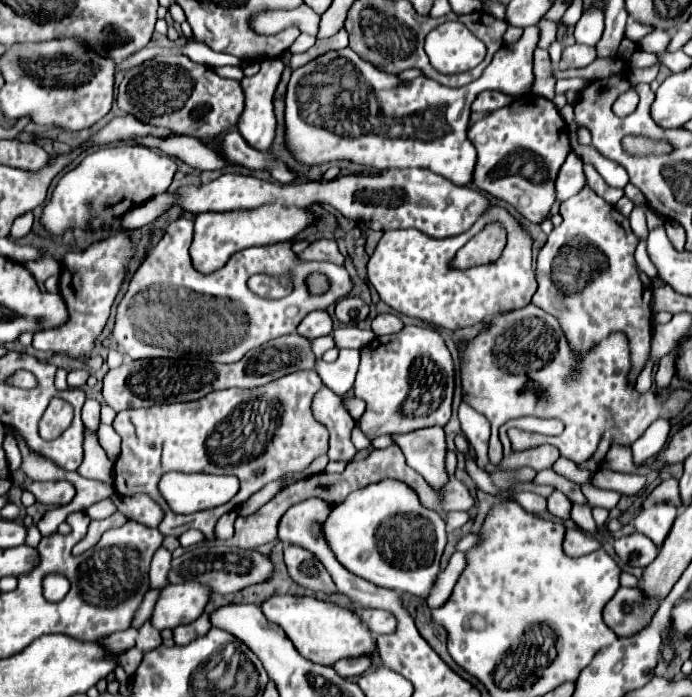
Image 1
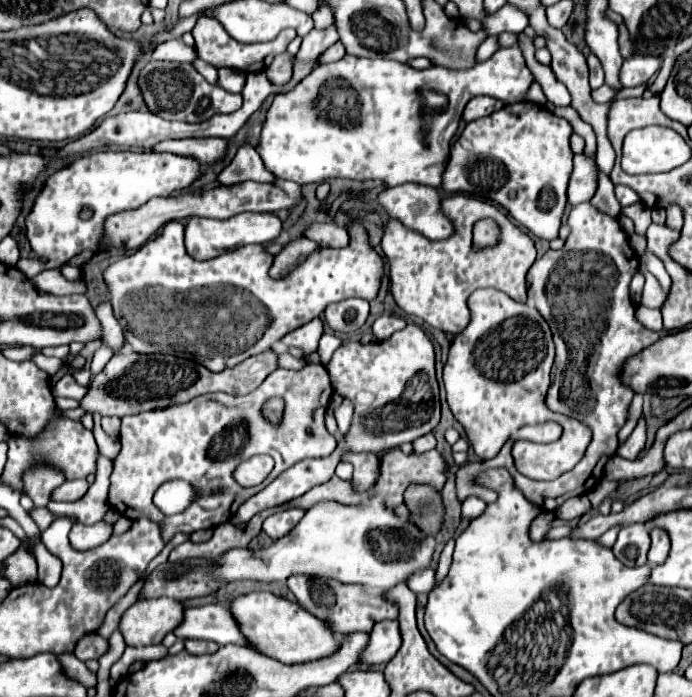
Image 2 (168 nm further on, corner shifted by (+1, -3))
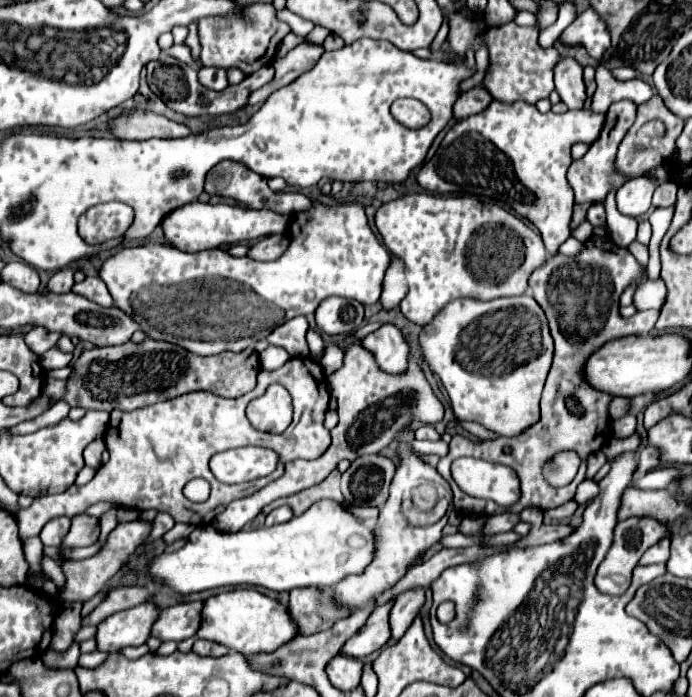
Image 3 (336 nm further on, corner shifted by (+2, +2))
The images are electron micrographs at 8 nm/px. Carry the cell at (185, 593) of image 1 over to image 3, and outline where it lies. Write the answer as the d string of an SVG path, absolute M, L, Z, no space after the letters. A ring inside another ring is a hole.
M143 602L135 608L115 612L97 626L97 650L121 652L125 646L145 644L157 612L161 612L161 608L155 602Z

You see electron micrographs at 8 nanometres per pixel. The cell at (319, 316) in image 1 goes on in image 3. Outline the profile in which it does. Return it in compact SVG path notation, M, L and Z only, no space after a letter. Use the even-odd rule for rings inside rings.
M297 316L295 320L289 320L289 322L281 324L279 328L275 328L267 340L273 346L285 348L291 356L307 358L309 356L309 344L307 344L307 338L305 338L307 330L309 330L307 318Z

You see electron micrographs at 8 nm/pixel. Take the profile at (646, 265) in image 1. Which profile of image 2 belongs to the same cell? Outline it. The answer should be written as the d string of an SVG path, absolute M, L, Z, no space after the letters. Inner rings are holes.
M636 272L630 284L630 293L632 301L637 306L640 305L644 284L645 277L640 272Z

